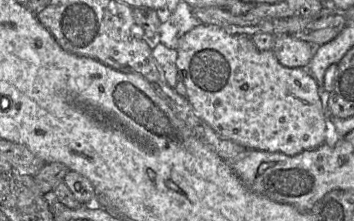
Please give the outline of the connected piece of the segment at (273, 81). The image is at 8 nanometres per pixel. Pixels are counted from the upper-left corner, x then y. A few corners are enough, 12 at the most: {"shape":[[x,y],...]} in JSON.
{"shape":[[199,23],[179,38],[195,114],[245,149],[325,143],[306,68]]}

